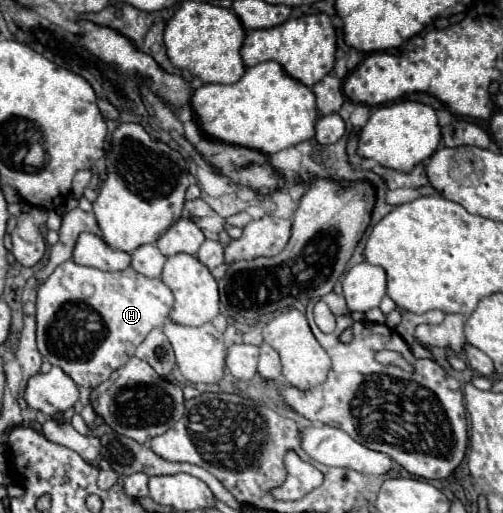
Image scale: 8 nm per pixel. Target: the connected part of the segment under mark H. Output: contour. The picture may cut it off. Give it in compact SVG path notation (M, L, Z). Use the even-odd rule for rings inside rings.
M69 259L61 263L37 291L37 349L77 385L95 389L133 357L147 333L167 321L171 309L173 293L161 279L141 277L141 273L131 267L111 273L83 267ZM89 307L103 317L107 333L89 333L89 327L85 327L85 309L89 311Z

